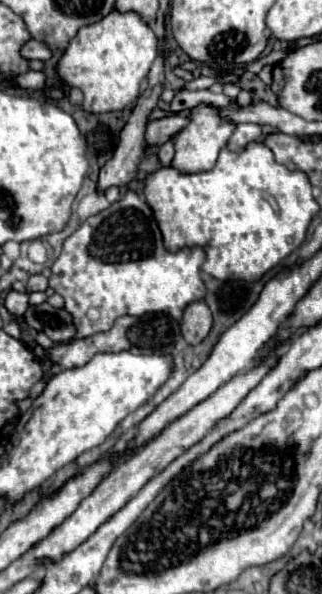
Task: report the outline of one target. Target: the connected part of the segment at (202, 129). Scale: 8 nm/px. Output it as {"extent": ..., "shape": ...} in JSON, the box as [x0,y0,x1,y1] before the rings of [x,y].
{"extent":[171,103,235,173],"shape":[[[201,103],[193,109],[191,117],[189,117],[189,125],[175,137],[175,157],[171,161],[171,165],[179,171],[179,173],[199,173],[199,171],[209,171],[213,169],[219,151],[225,147],[227,139],[231,137],[235,125],[225,123],[213,105]]]}

